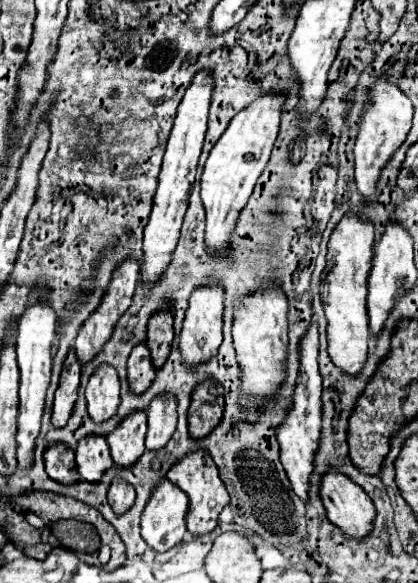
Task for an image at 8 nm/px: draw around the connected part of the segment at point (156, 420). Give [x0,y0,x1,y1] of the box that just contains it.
[146,395,176,451]

